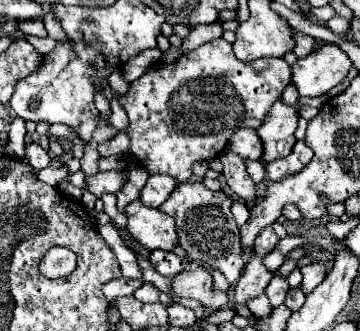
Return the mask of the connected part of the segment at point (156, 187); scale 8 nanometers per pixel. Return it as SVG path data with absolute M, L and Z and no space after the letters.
M154 174L148 178L144 190L142 190L142 196L140 200L146 204L146 206L152 206L152 208L158 208L170 194L172 190L178 186L178 182L168 176L168 174Z

